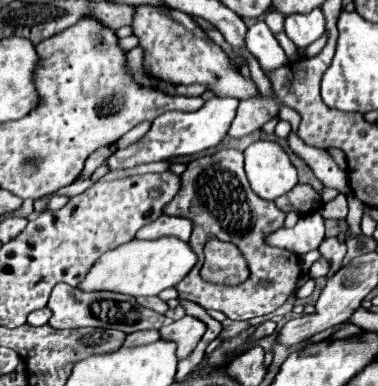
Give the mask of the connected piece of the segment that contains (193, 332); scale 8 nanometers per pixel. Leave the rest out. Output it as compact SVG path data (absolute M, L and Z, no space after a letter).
M184 315L182 319L178 321L172 321L168 325L164 325L160 329L160 335L162 339L166 341L174 341L178 345L178 359L184 359L192 353L192 349L198 345L198 341L202 339L206 331L206 323L202 323L200 319L196 317L190 317L190 315Z

